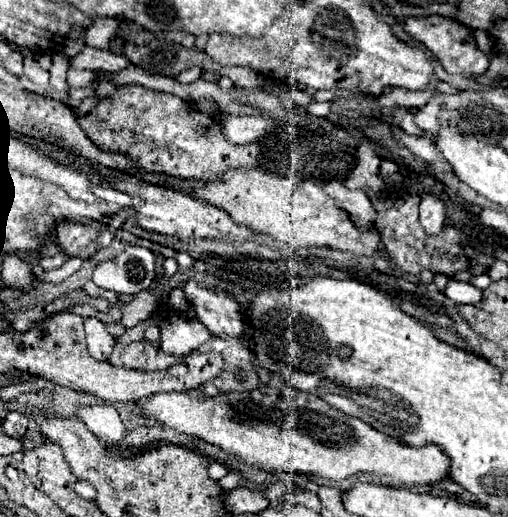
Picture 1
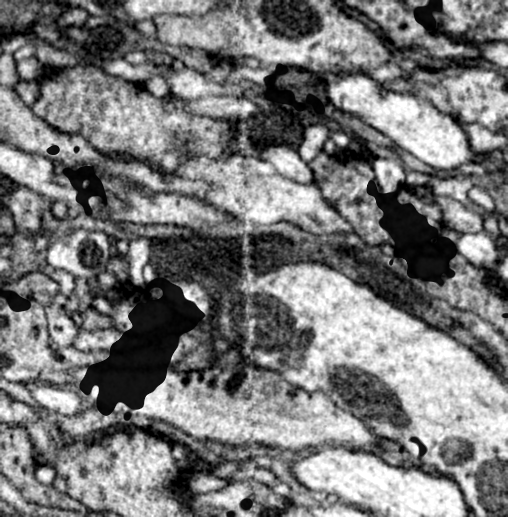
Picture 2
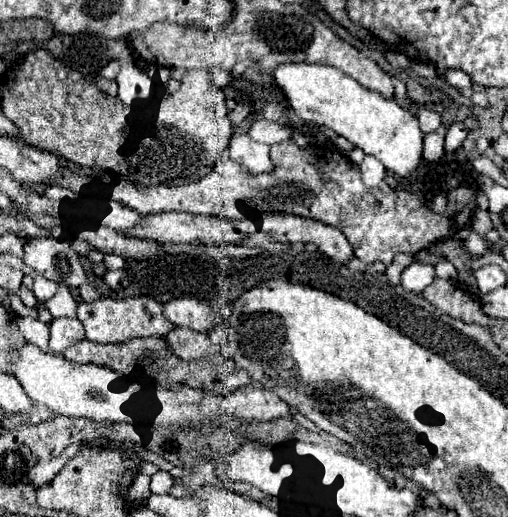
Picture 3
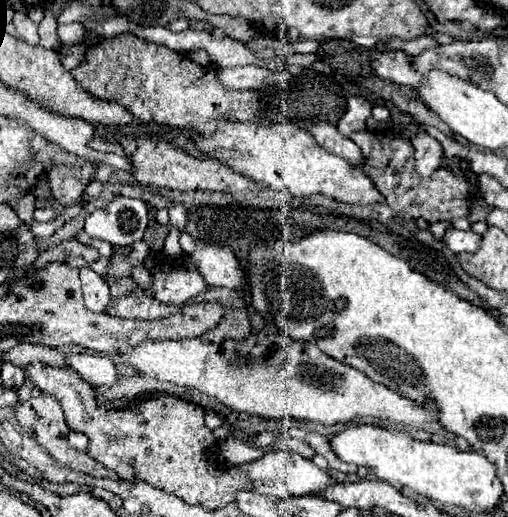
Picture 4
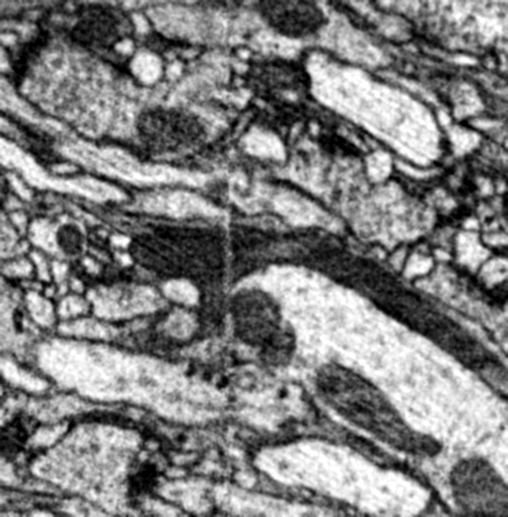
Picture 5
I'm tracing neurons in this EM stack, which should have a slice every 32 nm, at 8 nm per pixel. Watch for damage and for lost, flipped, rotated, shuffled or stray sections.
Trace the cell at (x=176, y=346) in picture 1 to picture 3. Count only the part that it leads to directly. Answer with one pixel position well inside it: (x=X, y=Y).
(x=107, y=321)

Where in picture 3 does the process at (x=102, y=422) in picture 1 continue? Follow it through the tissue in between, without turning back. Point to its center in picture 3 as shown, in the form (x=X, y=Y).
(x=6, y=390)

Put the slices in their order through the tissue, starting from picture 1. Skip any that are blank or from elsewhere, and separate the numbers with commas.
1, 4, 2, 5, 3

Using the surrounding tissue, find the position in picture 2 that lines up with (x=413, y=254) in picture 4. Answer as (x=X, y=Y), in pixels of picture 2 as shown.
(x=377, y=281)

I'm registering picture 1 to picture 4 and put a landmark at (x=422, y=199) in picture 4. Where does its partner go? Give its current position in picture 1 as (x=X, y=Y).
(x=429, y=251)

